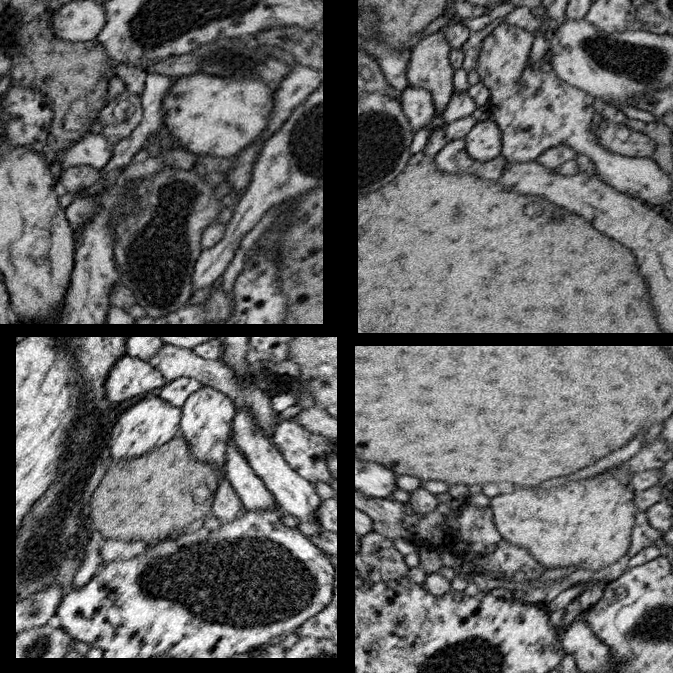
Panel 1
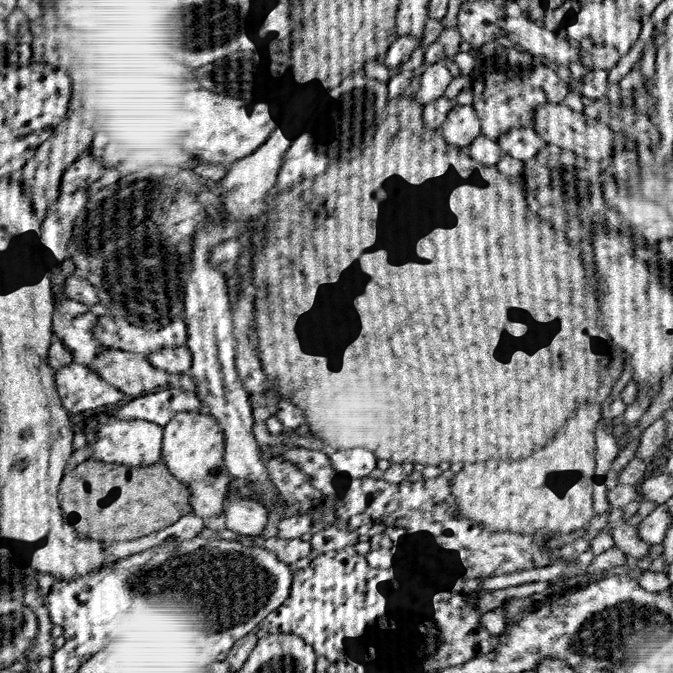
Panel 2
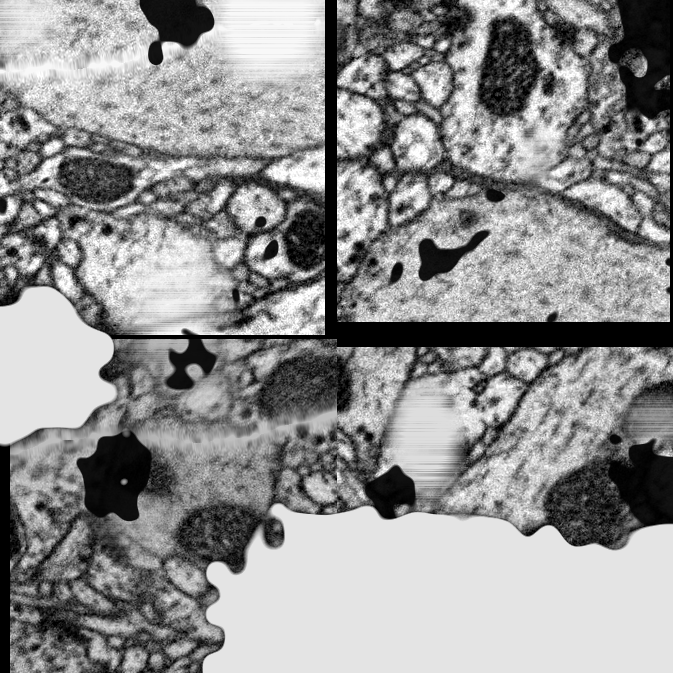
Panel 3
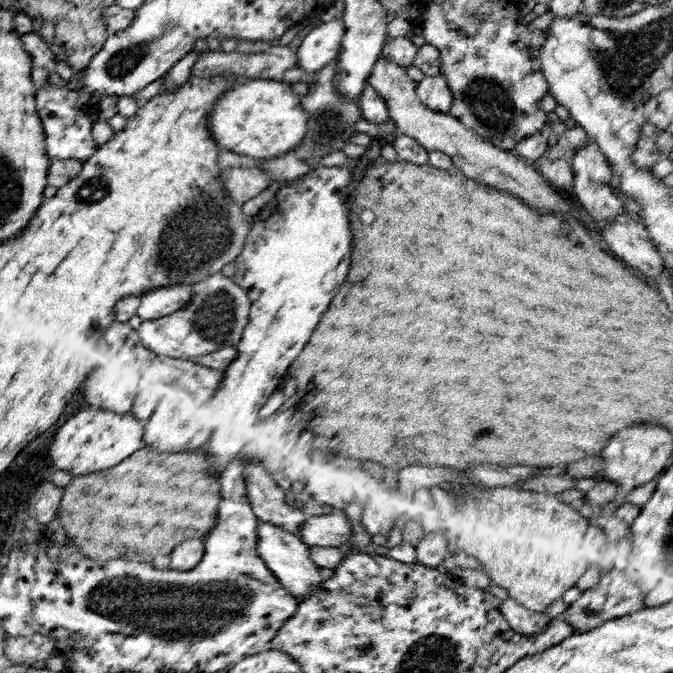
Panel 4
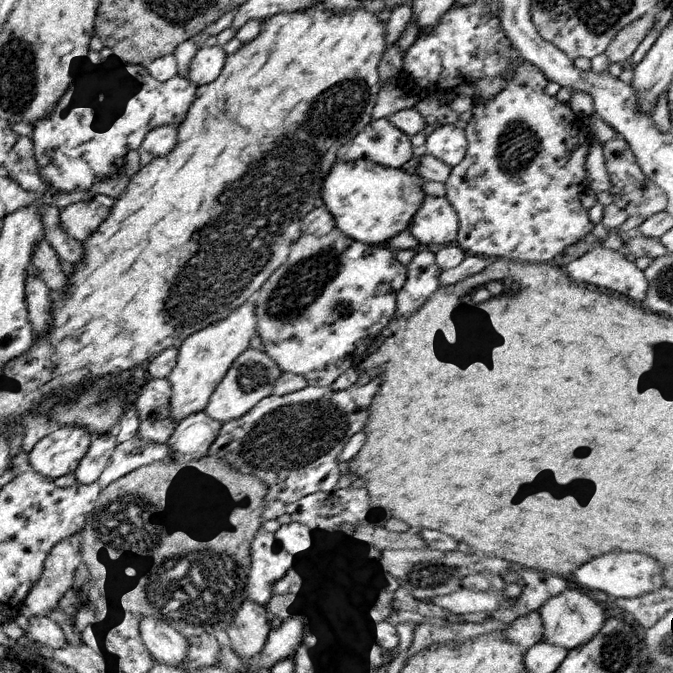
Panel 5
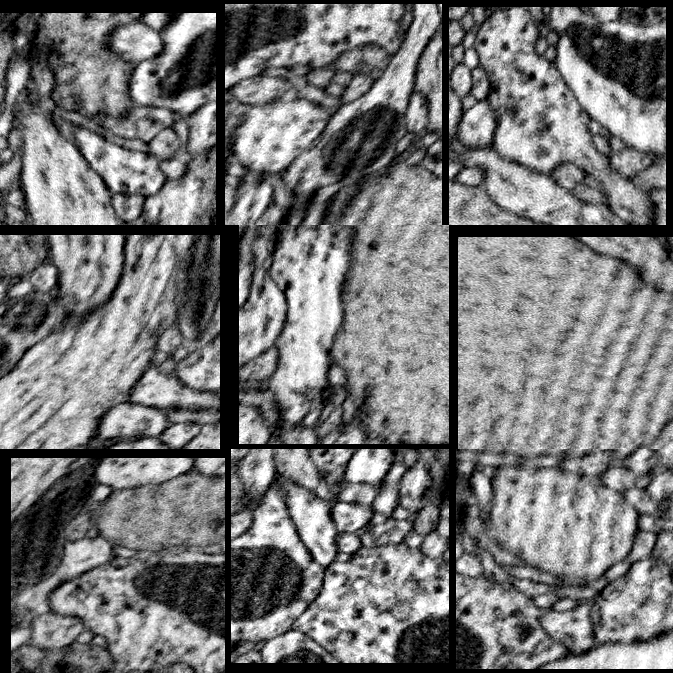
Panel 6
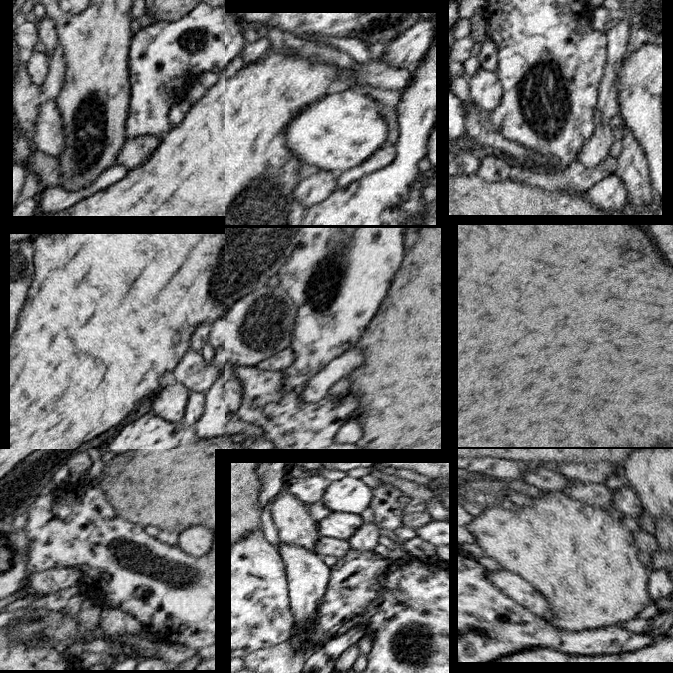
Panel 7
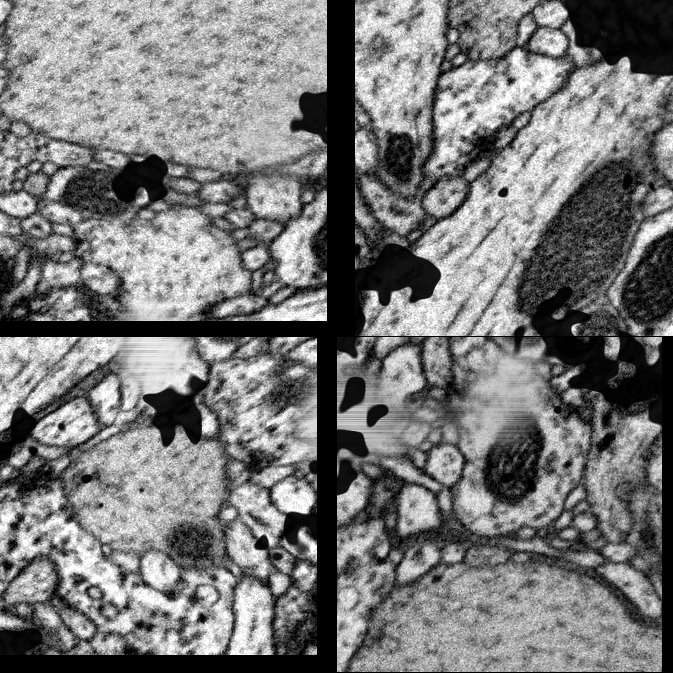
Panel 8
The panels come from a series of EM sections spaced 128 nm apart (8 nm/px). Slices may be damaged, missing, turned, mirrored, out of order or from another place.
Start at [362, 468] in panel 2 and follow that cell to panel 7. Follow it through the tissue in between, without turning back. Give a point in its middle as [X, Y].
[347, 495]

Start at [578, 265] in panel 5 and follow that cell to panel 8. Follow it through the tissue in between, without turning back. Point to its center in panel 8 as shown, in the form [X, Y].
[641, 595]

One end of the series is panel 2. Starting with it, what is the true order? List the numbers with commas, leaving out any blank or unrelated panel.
2, 1, 6, 4, 7, 8, 3, 5

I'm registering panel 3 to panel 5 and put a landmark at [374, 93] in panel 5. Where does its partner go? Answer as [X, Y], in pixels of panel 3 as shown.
[361, 26]

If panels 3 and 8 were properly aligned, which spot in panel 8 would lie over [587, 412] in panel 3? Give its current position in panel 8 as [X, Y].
[620, 94]

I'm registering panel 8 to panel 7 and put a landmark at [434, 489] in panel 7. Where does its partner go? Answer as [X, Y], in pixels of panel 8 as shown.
[64, 158]

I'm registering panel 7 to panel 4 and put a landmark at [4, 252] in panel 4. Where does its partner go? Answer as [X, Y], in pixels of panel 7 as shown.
[65, 249]

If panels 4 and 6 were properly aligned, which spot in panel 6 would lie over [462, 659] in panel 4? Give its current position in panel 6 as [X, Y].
[469, 656]

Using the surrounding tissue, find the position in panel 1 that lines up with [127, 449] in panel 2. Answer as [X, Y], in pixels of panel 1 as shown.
[156, 436]

